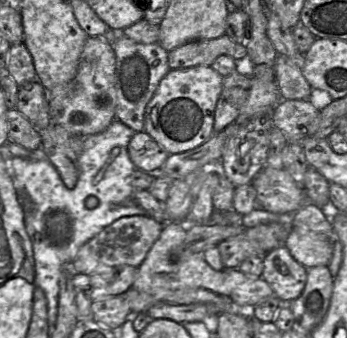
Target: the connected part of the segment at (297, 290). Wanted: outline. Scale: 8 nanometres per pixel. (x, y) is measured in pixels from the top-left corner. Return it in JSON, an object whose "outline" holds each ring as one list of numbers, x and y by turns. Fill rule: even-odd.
{"outline":[[281,245,263,257,262,278,282,303,288,303,297,299,303,292,307,269]]}

